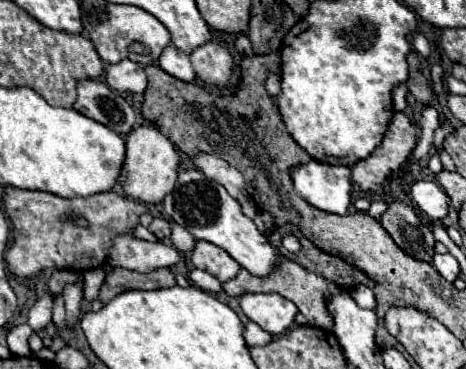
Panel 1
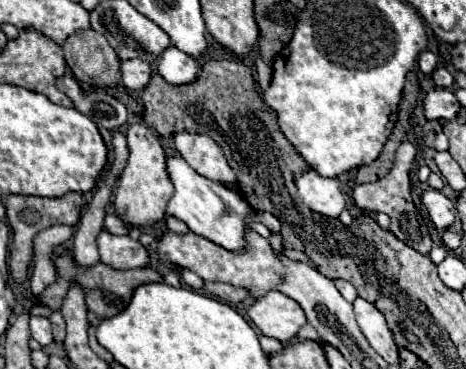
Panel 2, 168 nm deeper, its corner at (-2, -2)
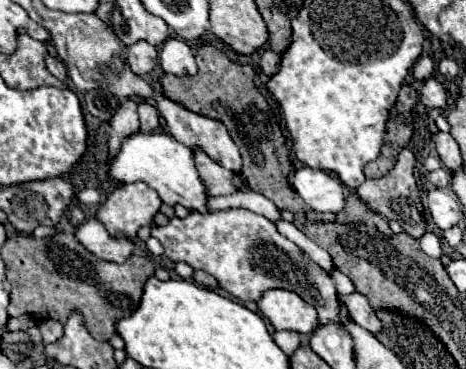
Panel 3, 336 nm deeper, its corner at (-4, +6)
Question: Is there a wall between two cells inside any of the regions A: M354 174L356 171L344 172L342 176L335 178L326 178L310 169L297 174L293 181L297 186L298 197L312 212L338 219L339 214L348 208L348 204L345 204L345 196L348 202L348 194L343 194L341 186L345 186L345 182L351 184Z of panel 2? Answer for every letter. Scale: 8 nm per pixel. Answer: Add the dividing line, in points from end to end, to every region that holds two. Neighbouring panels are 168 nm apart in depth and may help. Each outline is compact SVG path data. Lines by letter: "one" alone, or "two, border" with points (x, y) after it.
A: one

